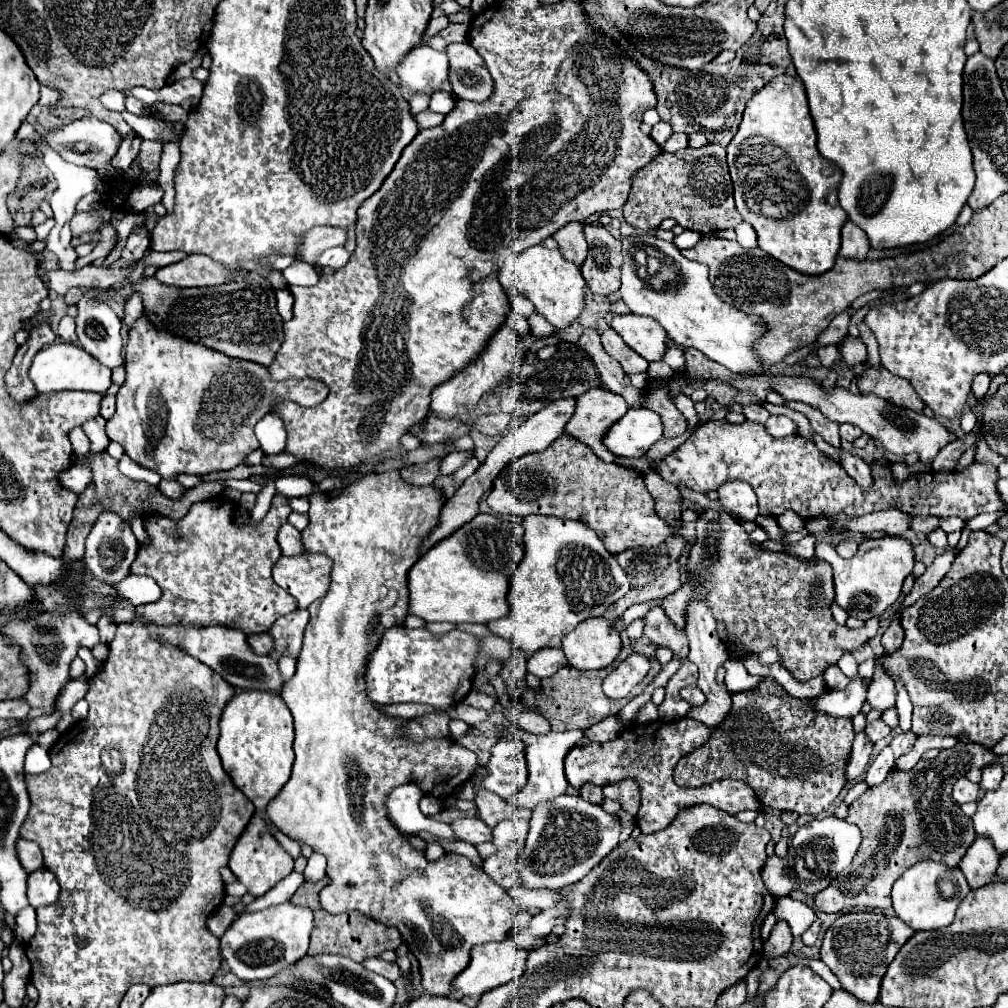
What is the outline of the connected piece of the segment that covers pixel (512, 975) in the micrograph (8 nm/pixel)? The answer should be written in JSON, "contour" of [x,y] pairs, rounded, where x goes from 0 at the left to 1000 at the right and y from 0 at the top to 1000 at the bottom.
{"contour":[[[504,928],[496,936],[486,934],[486,936],[472,938],[466,943],[466,957],[450,971],[450,989],[454,989],[454,991],[458,991],[458,989],[476,989],[484,981],[496,979],[496,977],[516,969],[522,963],[522,951],[524,951],[524,943],[518,941],[508,928]]]}

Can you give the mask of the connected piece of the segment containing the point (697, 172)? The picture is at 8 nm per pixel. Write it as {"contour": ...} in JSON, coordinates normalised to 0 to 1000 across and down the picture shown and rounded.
{"contour":[[[702,142],[694,148],[681,146],[671,152],[657,150],[643,166],[631,172],[627,191],[619,203],[621,221],[643,229],[653,227],[663,215],[671,217],[679,227],[687,227],[696,233],[704,233],[714,227],[728,227],[736,221],[736,215],[728,205],[720,148],[716,144]]]}

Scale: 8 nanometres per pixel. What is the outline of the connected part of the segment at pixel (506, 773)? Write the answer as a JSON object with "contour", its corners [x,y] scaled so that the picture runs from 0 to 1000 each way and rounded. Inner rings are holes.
{"contour":[[[498,731],[488,741],[488,751],[482,759],[484,769],[480,781],[496,789],[498,793],[512,791],[524,775],[524,761],[520,751],[520,739],[512,731]]]}

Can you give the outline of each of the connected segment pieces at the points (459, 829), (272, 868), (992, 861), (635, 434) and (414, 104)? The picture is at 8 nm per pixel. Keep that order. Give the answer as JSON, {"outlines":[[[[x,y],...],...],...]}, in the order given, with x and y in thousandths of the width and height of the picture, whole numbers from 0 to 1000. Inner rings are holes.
{"outlines":[[[[462,811],[462,813],[452,813],[448,816],[448,822],[452,824],[452,828],[462,834],[462,836],[468,836],[468,838],[474,838],[474,836],[480,836],[480,834],[488,834],[488,820],[484,820],[478,813],[470,811]]],[[[252,808],[246,816],[246,820],[238,828],[238,832],[234,834],[232,844],[230,844],[230,850],[228,850],[228,862],[230,862],[230,866],[236,870],[236,874],[240,878],[244,878],[246,886],[250,886],[252,890],[258,890],[266,882],[270,882],[278,872],[282,872],[284,868],[288,868],[290,860],[292,860],[292,852],[272,832],[268,818],[257,809]]],[[[968,830],[962,842],[958,844],[952,862],[956,864],[960,876],[964,882],[970,882],[974,878],[984,876],[984,870],[988,870],[988,858],[992,854],[992,848],[988,846],[988,840],[980,830]]],[[[623,406],[597,434],[601,445],[613,453],[635,453],[657,434],[657,418],[645,406]]],[[[428,89],[423,92],[415,91],[405,100],[407,104],[407,111],[409,114],[414,114],[425,107],[425,102],[430,91]]]]}

